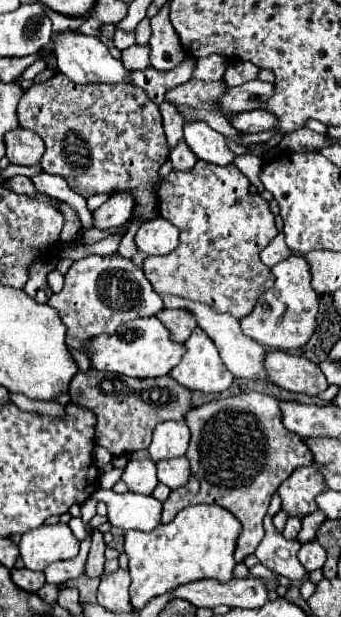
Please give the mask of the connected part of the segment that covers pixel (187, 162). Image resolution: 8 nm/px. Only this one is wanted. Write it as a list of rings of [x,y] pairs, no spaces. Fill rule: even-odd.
[[[180,141],[178,147],[170,153],[170,161],[172,161],[172,167],[174,167],[176,171],[188,171],[188,169],[192,169],[192,167],[196,165],[198,159],[190,153],[188,145],[186,145],[184,141]]]

